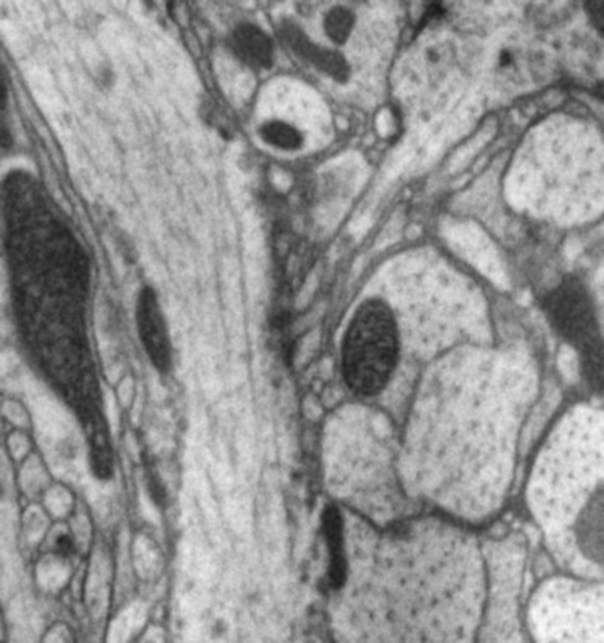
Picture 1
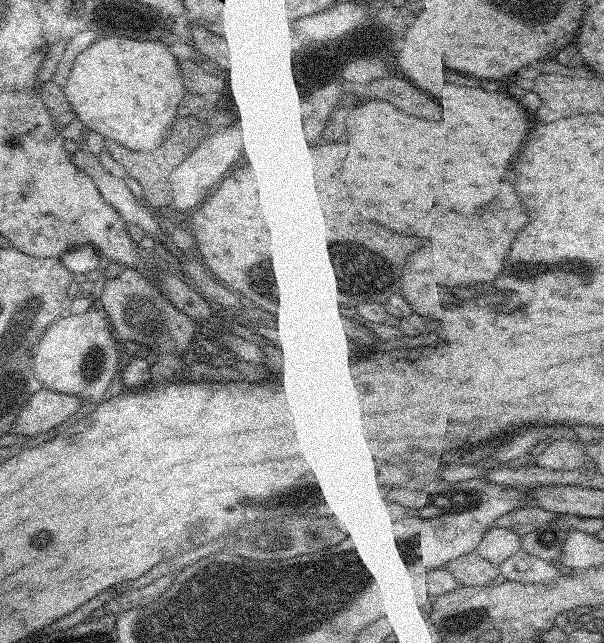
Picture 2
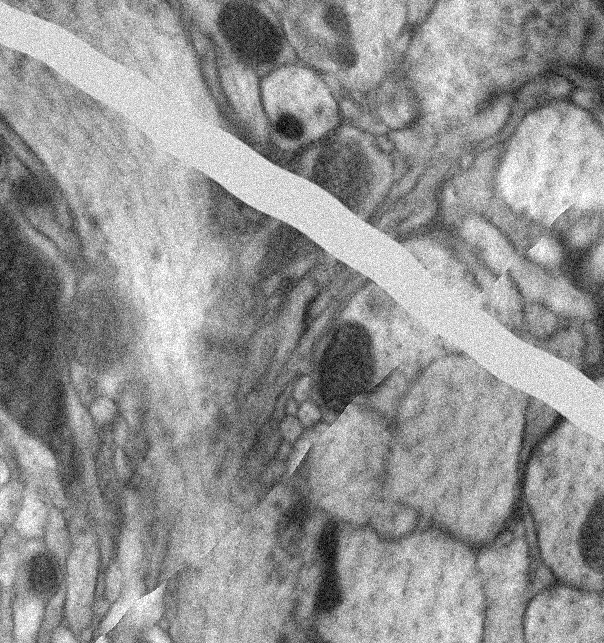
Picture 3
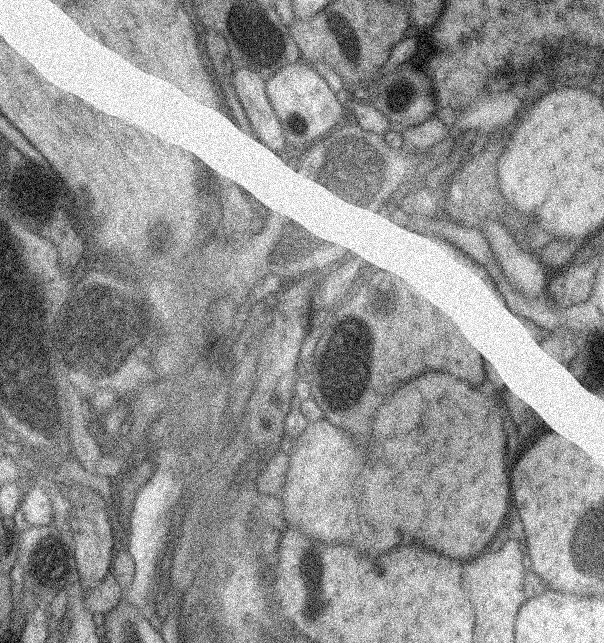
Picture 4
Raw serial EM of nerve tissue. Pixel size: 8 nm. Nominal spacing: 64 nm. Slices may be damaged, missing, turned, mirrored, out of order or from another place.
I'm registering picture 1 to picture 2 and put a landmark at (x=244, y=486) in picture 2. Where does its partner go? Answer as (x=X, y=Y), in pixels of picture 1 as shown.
(x=164, y=293)

